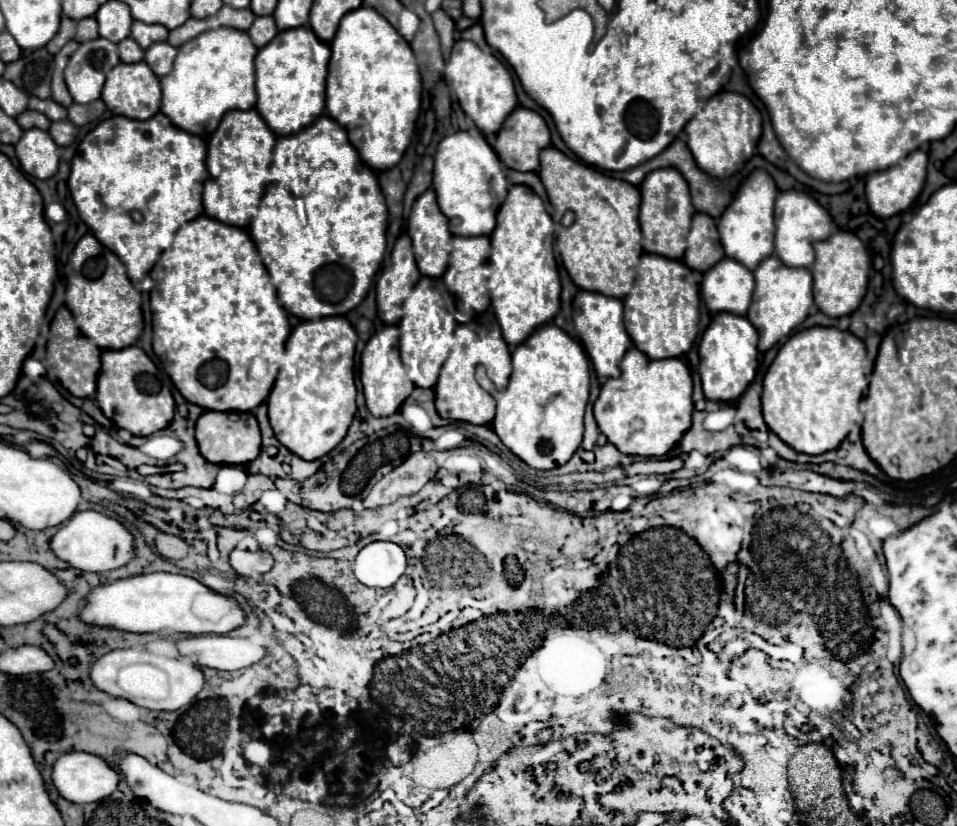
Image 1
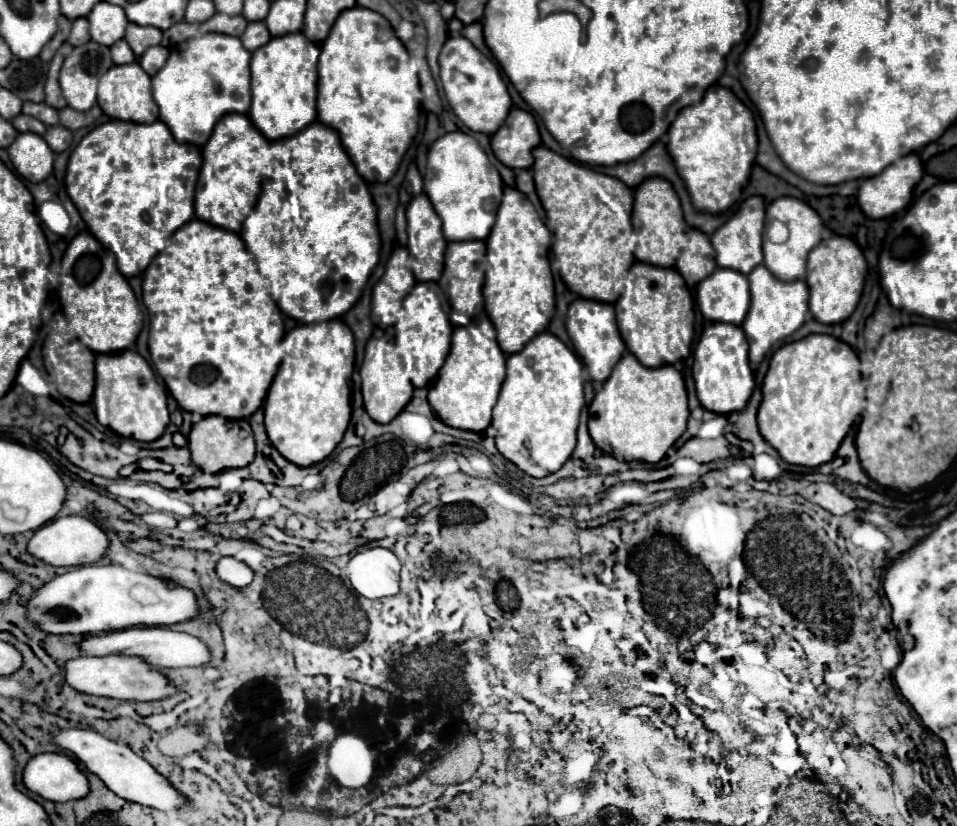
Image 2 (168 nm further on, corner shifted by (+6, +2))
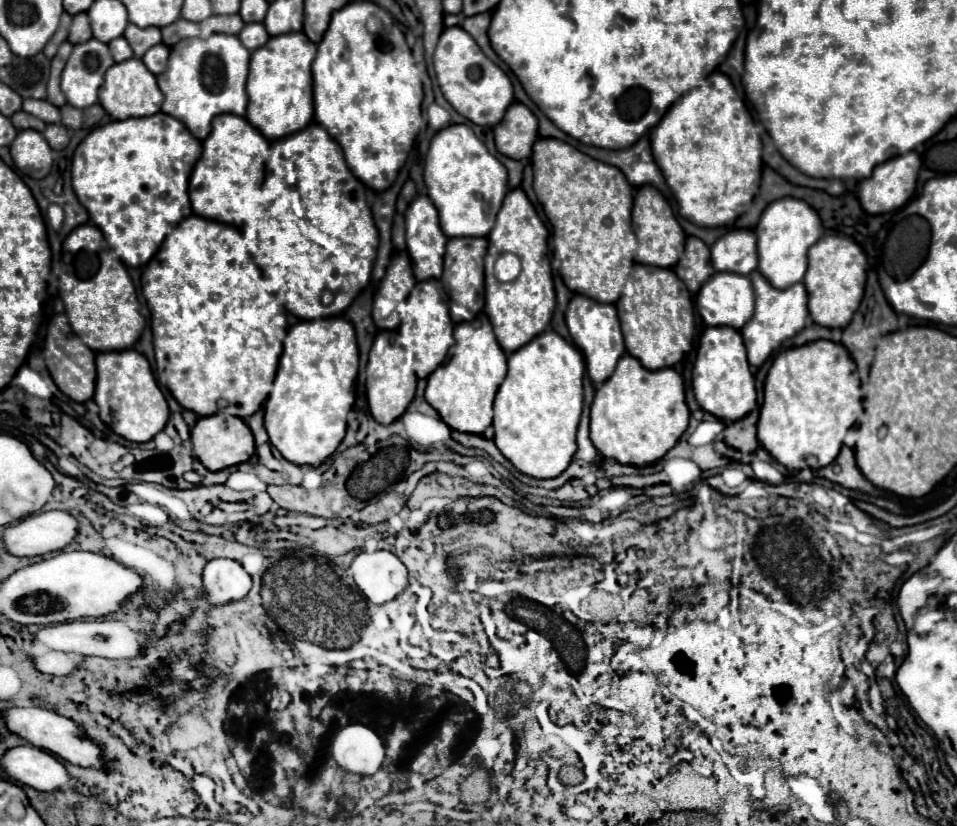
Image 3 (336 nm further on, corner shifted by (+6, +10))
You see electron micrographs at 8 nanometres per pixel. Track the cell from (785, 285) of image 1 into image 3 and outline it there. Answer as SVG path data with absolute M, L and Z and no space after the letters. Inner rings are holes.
M758 272L750 274L750 280L754 284L754 294L756 294L756 308L754 308L754 316L750 322L746 322L746 326L740 330L740 334L744 334L744 346L748 350L748 362L752 362L750 372L754 376L754 388L756 388L756 408L759 407L758 387L756 386L755 374L757 370L776 352L780 350L790 338L794 338L804 326L806 326L806 318L808 318L808 294L804 290L804 284L794 284L788 290L776 290L772 288Z

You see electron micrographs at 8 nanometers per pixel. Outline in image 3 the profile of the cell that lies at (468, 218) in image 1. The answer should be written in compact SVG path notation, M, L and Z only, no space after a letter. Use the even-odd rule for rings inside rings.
M450 124L440 130L432 142L424 166L424 184L428 196L440 214L440 228L448 238L488 236L496 214L508 192L506 168L488 152L468 124Z

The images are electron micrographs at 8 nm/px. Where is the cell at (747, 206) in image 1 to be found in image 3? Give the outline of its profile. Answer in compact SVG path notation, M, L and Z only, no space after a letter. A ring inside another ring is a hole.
M752 230L724 234L720 240L712 244L710 254L716 272L734 272L748 276L758 266L756 236Z

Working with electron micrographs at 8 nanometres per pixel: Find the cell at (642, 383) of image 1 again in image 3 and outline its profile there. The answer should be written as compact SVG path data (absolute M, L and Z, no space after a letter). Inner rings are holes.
M624 354L614 374L596 390L590 412L590 440L606 460L628 466L654 464L680 440L688 416L684 384L672 368L650 372L634 356Z

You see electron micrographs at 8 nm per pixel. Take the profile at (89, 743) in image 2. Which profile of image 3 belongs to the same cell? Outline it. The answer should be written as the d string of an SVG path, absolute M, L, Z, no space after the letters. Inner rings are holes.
M12 706L12 708L6 708L2 710L2 718L8 726L8 730L16 736L20 736L22 740L26 740L28 744L40 748L40 750L46 750L54 756L60 756L72 764L78 764L78 766L92 766L92 768L100 768L100 748L96 744L92 744L90 740L86 740L82 736L82 730L70 720L70 718L64 718L56 712L50 712L46 708L20 708L20 706Z

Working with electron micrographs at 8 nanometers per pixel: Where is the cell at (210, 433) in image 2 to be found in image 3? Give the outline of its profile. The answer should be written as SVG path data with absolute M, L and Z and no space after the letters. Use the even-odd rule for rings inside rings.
M222 412L214 414L214 416L198 418L190 438L192 438L192 446L194 446L196 458L210 472L218 472L218 470L248 462L254 456L254 452L256 452L254 436L252 436L250 428L246 426L246 422L242 418L236 418L236 416L230 416L230 414L222 414Z

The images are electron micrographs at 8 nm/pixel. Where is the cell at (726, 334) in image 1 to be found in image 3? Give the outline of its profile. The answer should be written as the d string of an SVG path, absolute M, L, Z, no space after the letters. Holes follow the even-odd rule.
M730 326L706 328L700 338L696 362L692 368L694 396L700 408L722 422L736 422L756 408L756 388L750 364L746 360L746 348L738 330Z

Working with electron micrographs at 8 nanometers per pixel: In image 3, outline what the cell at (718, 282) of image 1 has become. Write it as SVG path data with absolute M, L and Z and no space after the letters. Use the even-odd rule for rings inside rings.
M716 272L698 292L696 310L708 326L736 326L740 330L754 314L754 290L748 276L732 272Z

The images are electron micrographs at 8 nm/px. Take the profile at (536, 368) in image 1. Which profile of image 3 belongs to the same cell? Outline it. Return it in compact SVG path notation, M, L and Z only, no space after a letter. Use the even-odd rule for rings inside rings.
M552 330L508 356L508 376L492 402L492 427L494 444L518 472L544 480L568 468L582 414L582 376L582 354Z

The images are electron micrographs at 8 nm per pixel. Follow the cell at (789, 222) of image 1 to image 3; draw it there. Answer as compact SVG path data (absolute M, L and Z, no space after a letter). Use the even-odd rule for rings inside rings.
M782 198L772 202L760 216L758 226L754 228L758 238L758 272L778 290L786 290L796 282L802 282L806 270L808 246L816 244L822 236L822 222L814 208L804 200Z

